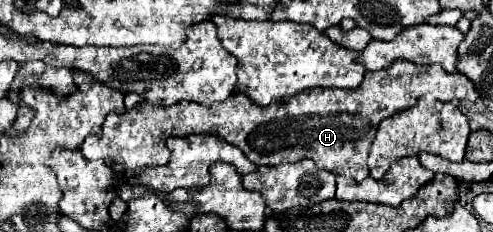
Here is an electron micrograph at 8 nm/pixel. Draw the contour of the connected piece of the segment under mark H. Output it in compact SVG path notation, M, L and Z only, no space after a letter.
M397 61L381 71L367 71L361 87L355 89L333 89L333 91L303 91L301 95L289 97L289 99L275 99L269 107L257 107L257 103L249 103L245 95L231 95L229 99L221 103L213 103L213 107L201 107L201 103L177 103L165 107L153 107L149 103L139 105L125 113L109 113L103 123L103 133L89 135L80 147L85 159L103 159L113 169L131 171L137 167L147 165L165 165L165 141L169 137L187 137L191 133L215 133L221 135L221 139L233 143L239 147L249 161L257 165L281 165L281 163L295 163L297 159L313 159L319 169L327 169L335 175L353 177L357 181L363 181L369 177L367 167L367 153L369 145L373 141L373 135L379 127L379 123L397 111L407 109L413 105L419 97L433 97L439 101L475 101L477 93L473 83L461 75L461 73L447 73L443 67L421 67L405 61Z

